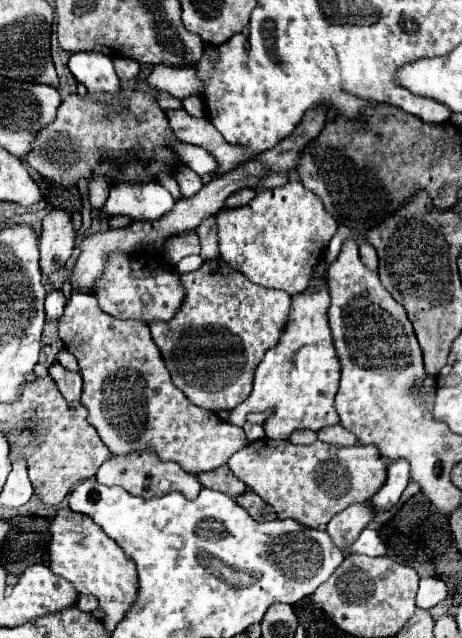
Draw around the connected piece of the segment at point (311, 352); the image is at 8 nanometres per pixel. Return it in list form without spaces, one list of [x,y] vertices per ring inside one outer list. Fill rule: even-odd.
[[[320,264],[314,270],[312,282],[316,284],[314,290],[306,290],[304,294],[294,294],[292,296],[292,308],[290,308],[290,322],[286,324],[286,330],[280,338],[280,342],[266,352],[266,356],[262,358],[262,362],[256,366],[254,372],[254,388],[252,394],[238,404],[236,408],[232,408],[228,412],[228,422],[236,424],[236,426],[244,426],[244,418],[250,412],[262,412],[266,414],[264,420],[264,430],[266,430],[266,438],[272,440],[282,440],[282,438],[290,438],[290,434],[294,430],[300,428],[308,428],[308,430],[322,430],[326,426],[334,426],[340,424],[340,418],[336,414],[334,408],[334,396],[338,392],[338,382],[340,382],[340,364],[334,352],[334,344],[332,344],[332,336],[330,336],[330,326],[326,320],[326,308],[330,306],[330,296],[326,292],[326,282],[318,282],[318,278],[324,272],[324,264]]]

